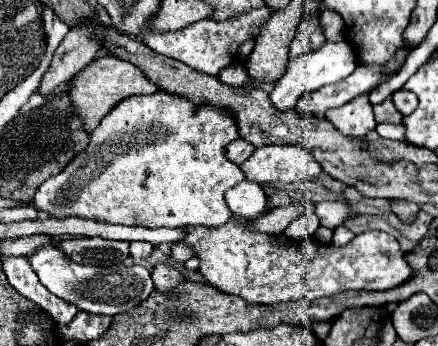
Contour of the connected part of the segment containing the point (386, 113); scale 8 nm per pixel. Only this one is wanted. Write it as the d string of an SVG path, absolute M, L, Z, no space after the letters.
M389 98L383 104L373 106L373 110L375 110L375 120L377 122L395 122L395 124L399 124L403 120L401 112L395 108L393 100L389 100Z

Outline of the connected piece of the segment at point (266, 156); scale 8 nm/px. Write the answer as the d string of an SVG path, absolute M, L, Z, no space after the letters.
M261 146L239 168L245 174L245 180L257 184L271 184L271 182L299 184L303 180L315 180L321 176L321 166L301 146Z

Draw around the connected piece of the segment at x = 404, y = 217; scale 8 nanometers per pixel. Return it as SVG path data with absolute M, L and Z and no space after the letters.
M391 200L391 210L401 218L401 222L413 222L419 212L419 206L405 200Z

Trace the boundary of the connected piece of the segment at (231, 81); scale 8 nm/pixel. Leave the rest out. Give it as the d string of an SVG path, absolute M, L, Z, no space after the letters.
M231 64L223 68L223 72L219 72L217 78L229 86L243 86L247 82L247 68L243 64Z

